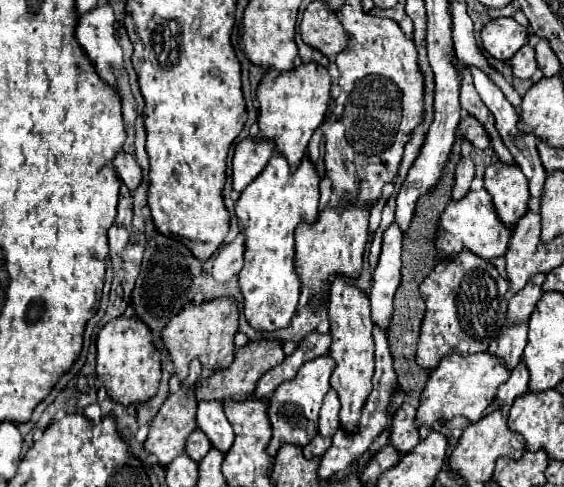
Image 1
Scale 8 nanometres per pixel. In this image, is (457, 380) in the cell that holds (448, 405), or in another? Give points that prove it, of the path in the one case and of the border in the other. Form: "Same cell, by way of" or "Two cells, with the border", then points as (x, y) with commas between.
Same cell, by way of (464, 401)

